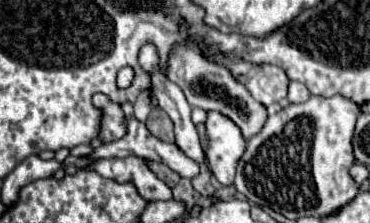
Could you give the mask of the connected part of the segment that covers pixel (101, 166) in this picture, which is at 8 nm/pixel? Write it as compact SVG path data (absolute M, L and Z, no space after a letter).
M125 157L125 159L99 159L83 169L95 171L105 179L113 179L117 183L133 183L139 195L147 201L157 199L171 199L171 189L147 167L147 163L139 157Z

